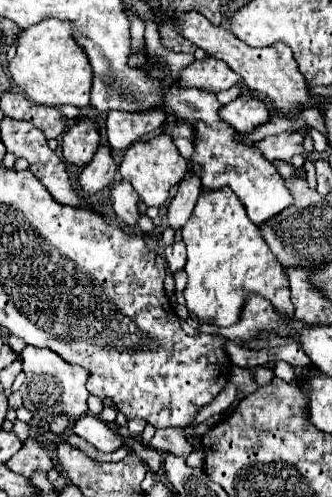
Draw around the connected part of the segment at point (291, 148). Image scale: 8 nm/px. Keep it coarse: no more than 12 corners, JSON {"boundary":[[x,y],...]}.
{"boundary":[[300,132],[268,136],[254,146],[268,160],[302,154]]}

